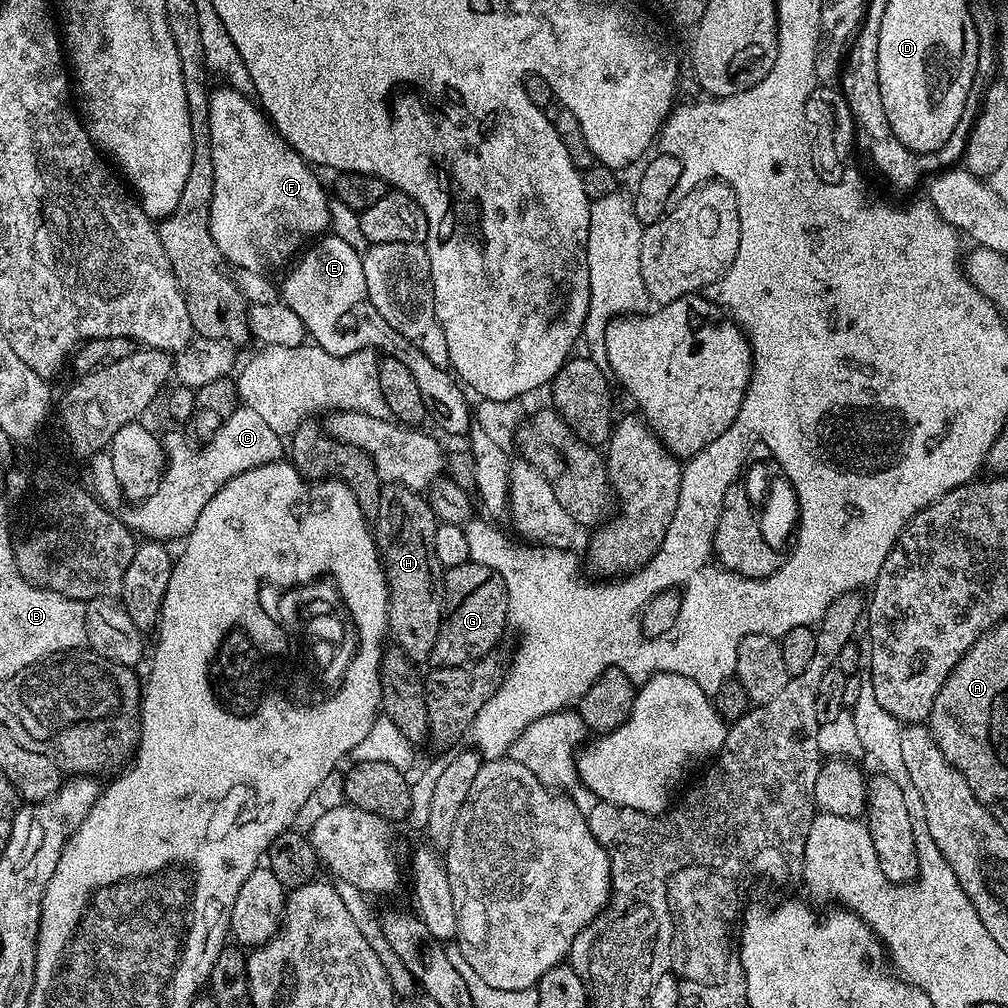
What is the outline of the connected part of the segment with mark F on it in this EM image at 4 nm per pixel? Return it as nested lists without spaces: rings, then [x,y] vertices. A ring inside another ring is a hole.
[[[223,86],[211,93],[208,98],[208,125],[210,126],[210,158],[214,164],[214,190],[210,198],[210,234],[218,246],[221,256],[229,265],[233,264],[233,269],[254,270],[265,274],[276,274],[280,267],[291,265],[297,259],[298,253],[309,242],[325,235],[330,228],[330,217],[328,214],[328,205],[330,203],[329,193],[320,185],[320,180],[316,177],[317,169],[308,161],[301,158],[299,154],[291,148],[280,136],[279,132],[272,127],[267,115],[251,99],[244,97],[245,93],[239,88]]]

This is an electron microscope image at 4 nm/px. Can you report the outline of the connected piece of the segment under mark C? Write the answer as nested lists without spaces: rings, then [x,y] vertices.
[[[237,405],[233,414],[228,417],[223,426],[213,435],[213,438],[205,441],[200,449],[190,445],[191,439],[181,433],[181,429],[173,428],[167,435],[164,434],[162,443],[165,453],[165,470],[160,477],[158,490],[146,499],[135,505],[136,513],[128,518],[131,527],[143,533],[147,539],[157,539],[161,542],[183,539],[197,522],[202,510],[206,508],[206,502],[210,500],[230,480],[246,470],[254,469],[258,465],[272,464],[276,460],[283,459],[286,452],[286,444],[283,437],[276,435],[274,430],[260,417],[259,413],[244,405]]]

